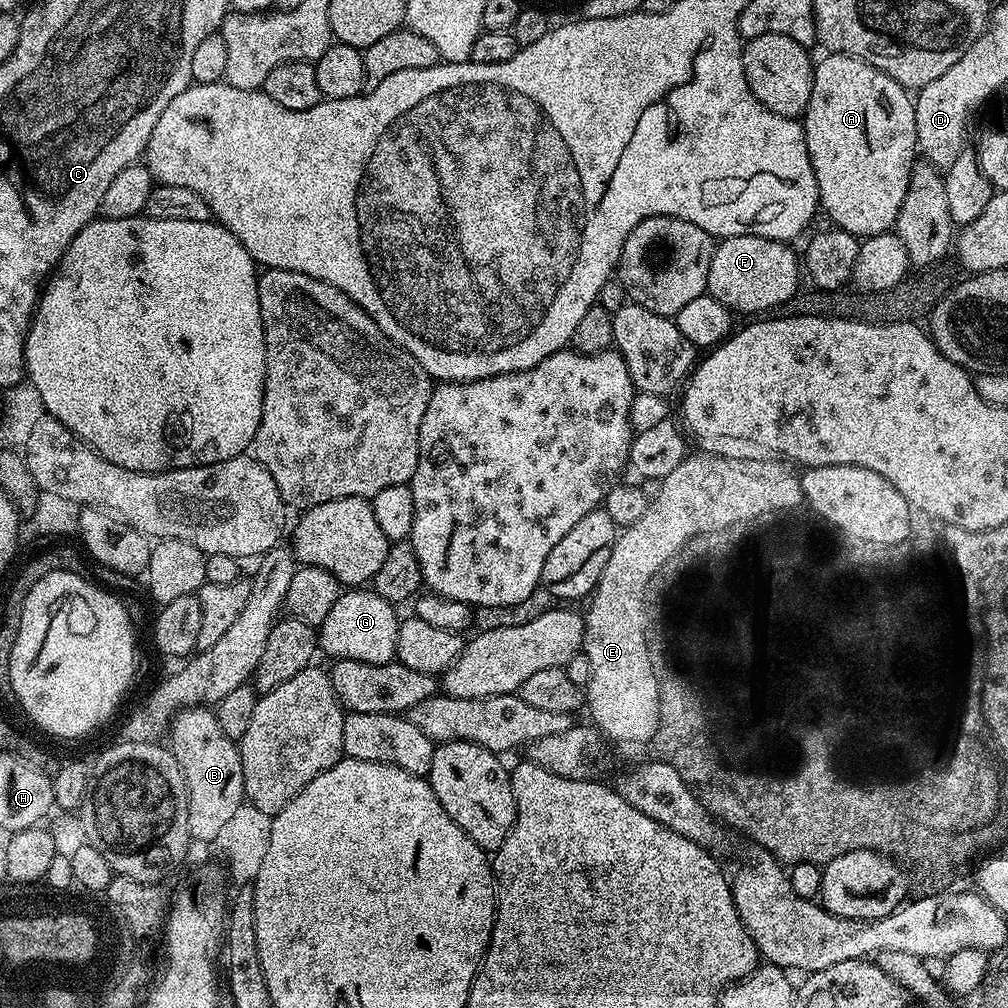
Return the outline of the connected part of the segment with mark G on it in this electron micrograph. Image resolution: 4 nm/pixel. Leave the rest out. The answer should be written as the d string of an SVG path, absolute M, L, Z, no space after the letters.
M371 590L341 591L330 614L318 625L318 648L336 660L357 660L371 664L390 664L396 660L401 617L386 598Z

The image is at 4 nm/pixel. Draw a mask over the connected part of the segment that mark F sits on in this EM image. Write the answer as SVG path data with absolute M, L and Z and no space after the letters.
M729 236L715 245L708 271L707 295L722 302L733 313L759 314L786 302L801 287L802 264L782 240L761 236Z

